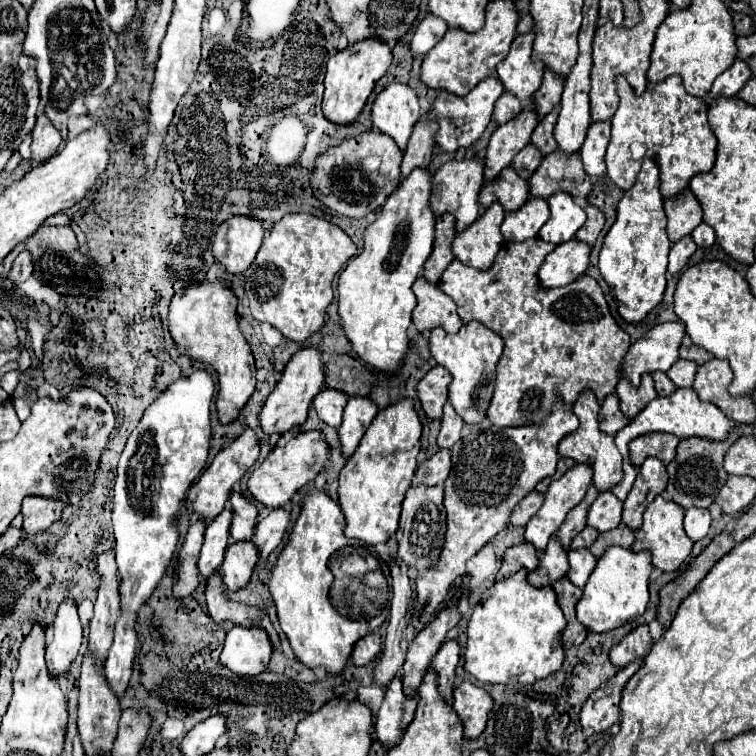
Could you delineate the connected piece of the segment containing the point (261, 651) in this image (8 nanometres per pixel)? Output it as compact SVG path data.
M233 626L227 632L221 662L239 676L255 676L267 670L273 654L273 644L265 630L251 626Z

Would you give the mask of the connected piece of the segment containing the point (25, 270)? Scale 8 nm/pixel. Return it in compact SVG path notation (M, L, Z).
M23 250L11 266L9 280L13 284L19 284L19 282L25 282L31 274L33 274L33 256L29 256L29 250Z

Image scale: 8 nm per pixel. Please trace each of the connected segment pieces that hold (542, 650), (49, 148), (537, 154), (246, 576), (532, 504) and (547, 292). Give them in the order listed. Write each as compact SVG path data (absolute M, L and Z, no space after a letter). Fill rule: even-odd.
M529 542L511 546L497 572L499 582L491 586L489 596L473 610L467 628L469 640L465 648L465 670L479 682L533 684L563 666L565 648L561 646L561 630L565 628L565 616L557 606L557 592L551 586L529 586L527 570L535 570L537 564L539 552L535 546Z
M41 114L37 118L37 124L31 136L33 136L31 160L27 160L27 164L33 168L33 166L39 166L45 158L53 158L53 154L57 154L57 148L61 144L61 134L51 126L49 118Z
M527 144L511 162L511 166L517 170L517 174L525 180L529 180L533 176L533 172L537 170L537 166L541 164L543 160L543 154L541 150L537 150L537 146L533 144Z
M231 542L225 552L225 560L219 568L225 588L235 592L247 586L253 572L257 570L257 562L259 548L253 542Z
M531 490L531 492L515 506L515 510L513 510L513 514L511 514L511 524L513 524L513 526L525 526L525 524L531 520L531 516L543 506L543 500L545 500L545 496L543 496L541 492Z
M537 236L525 242L505 242L491 268L477 270L453 260L439 280L441 290L455 300L457 312L463 322L479 320L495 334L499 334L505 342L505 352L497 368L493 398L487 410L487 418L497 428L543 422L549 416L549 410L553 410L553 406L559 402L559 398L561 402L575 402L577 396L587 388L593 390L601 402L607 394L615 392L615 386L619 382L619 366L631 344L629 334L611 316L603 290L593 276L583 274L563 288L543 288L539 284L539 266L551 250L553 244L541 242L541 238ZM535 302L538 302L541 310L534 310Z

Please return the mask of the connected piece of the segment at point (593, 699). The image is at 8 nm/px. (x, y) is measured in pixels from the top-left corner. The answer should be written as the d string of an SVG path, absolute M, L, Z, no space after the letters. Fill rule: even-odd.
M597 688L581 708L581 726L585 732L601 734L619 722L619 702L607 688Z

